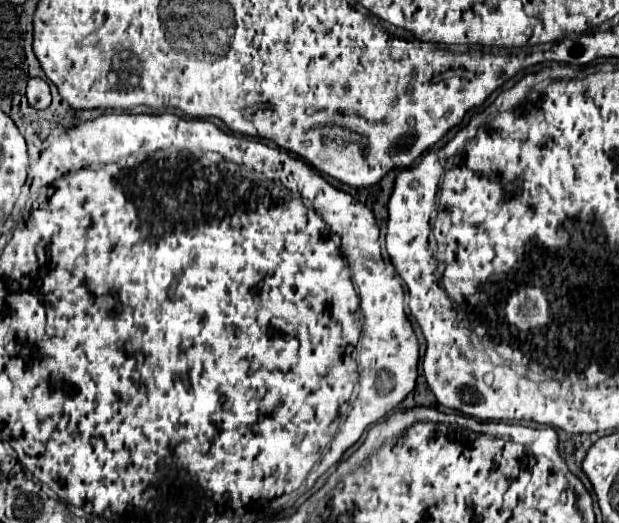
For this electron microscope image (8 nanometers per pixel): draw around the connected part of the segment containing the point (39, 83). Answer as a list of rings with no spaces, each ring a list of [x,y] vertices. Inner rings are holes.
[[[31,78],[27,84],[27,100],[33,108],[47,108],[51,104],[51,88],[43,78]]]

